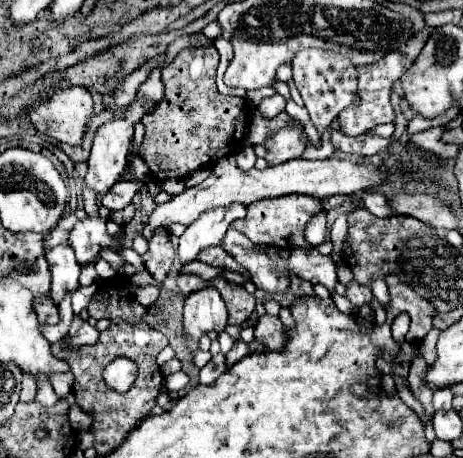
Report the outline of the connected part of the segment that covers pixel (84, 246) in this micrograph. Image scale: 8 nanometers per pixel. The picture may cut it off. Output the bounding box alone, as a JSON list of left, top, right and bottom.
[69,218,111,264]

